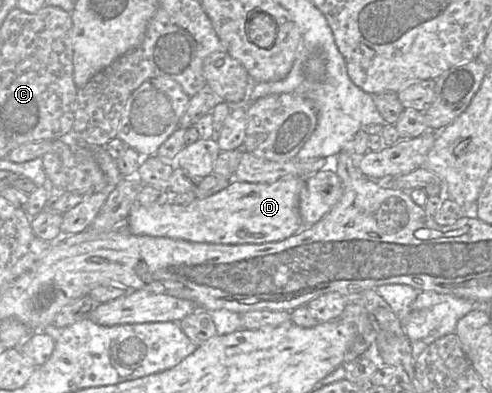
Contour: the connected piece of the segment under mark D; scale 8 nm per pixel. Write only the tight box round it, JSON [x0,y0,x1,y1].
[126,175,304,245]

